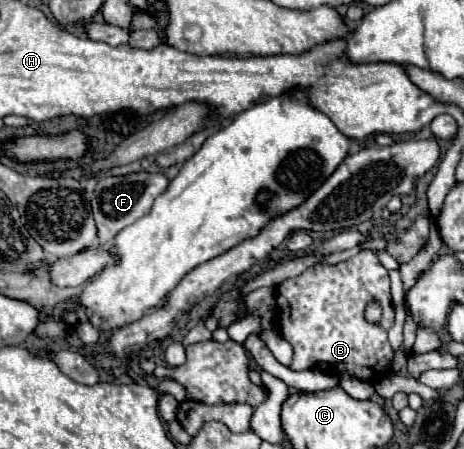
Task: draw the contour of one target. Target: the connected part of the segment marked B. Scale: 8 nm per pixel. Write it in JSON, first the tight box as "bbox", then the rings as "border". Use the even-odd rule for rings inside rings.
{"bbox":[275,251,395,383],"border":[[[359,251],[355,257],[331,267],[317,263],[299,277],[285,279],[277,287],[275,327],[293,347],[289,369],[321,369],[333,375],[349,373],[369,383],[389,373],[395,355],[387,339],[387,329],[393,325],[389,285],[389,271],[373,251]],[[371,299],[383,305],[383,321],[379,325],[367,323],[363,317],[365,305]],[[285,311],[289,311],[289,317],[285,317]]]}

